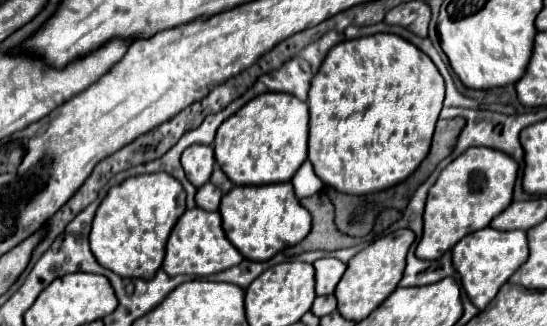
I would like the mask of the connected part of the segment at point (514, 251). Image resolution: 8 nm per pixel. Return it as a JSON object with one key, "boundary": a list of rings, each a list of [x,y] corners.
{"boundary":[[[488,226],[484,230],[464,236],[452,248],[452,264],[460,274],[460,284],[478,310],[484,310],[492,302],[500,286],[516,272],[516,268],[520,268],[520,264],[524,264],[526,258],[528,258],[528,242],[526,232],[522,230],[500,232]]]}

